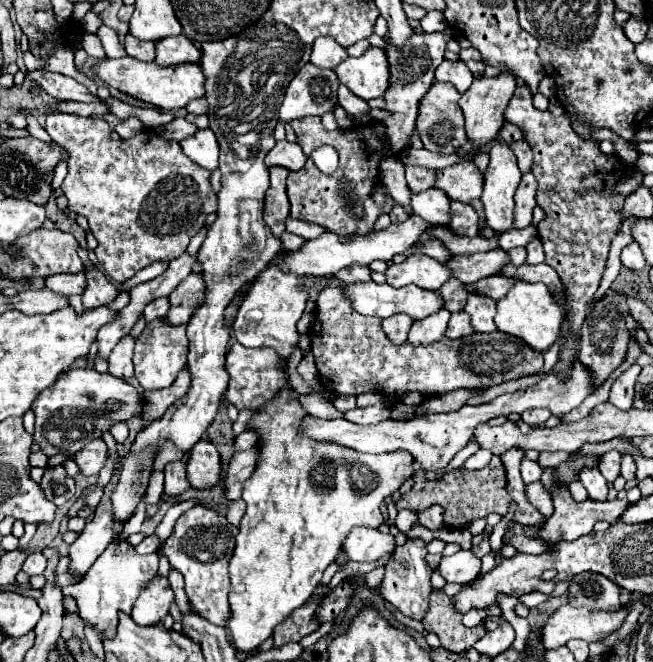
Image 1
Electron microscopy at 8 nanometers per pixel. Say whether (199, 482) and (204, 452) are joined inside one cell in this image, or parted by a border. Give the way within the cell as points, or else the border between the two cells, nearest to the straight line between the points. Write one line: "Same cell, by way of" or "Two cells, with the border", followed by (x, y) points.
Same cell, by way of (200, 466)

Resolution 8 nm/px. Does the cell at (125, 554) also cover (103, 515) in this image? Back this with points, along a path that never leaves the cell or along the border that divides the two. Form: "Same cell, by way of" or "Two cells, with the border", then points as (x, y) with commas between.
Two cells, with the border (84, 577), (92, 567), (92, 564), (98, 559), (98, 556), (111, 545), (117, 533), (122, 530)

